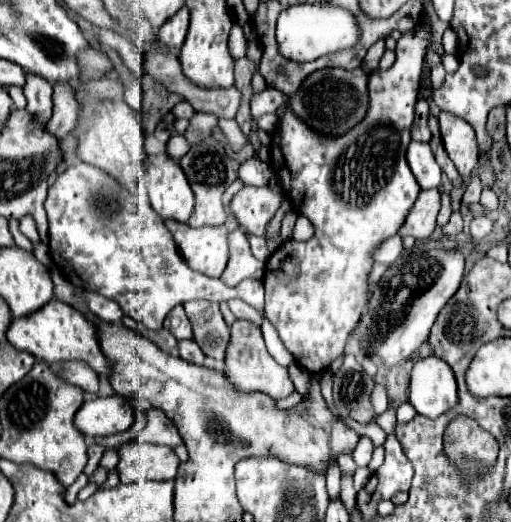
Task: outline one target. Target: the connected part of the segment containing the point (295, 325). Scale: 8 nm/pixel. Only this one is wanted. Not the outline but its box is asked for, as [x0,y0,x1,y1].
[264,25,430,373]

